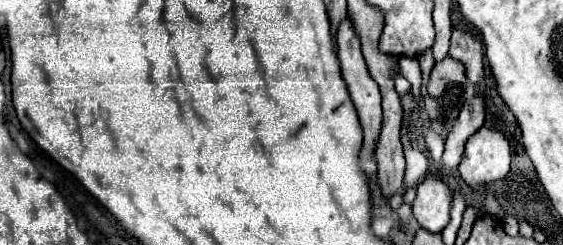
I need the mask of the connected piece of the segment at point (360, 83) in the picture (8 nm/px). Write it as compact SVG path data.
M346 18L342 22L342 26L338 28L338 34L336 34L336 42L338 42L338 58L340 58L340 70L342 70L342 78L346 82L346 88L348 88L348 94L356 106L356 112L358 112L358 118L360 118L360 126L362 126L362 132L364 132L364 142L362 142L362 150L366 152L374 152L376 148L376 142L378 142L378 136L380 136L380 124L382 124L382 108L380 108L380 92L378 92L378 84L370 78L368 70L366 70L366 62L362 58L362 52L360 52L360 42L358 42L358 36L354 34L352 26L350 26L350 20Z

